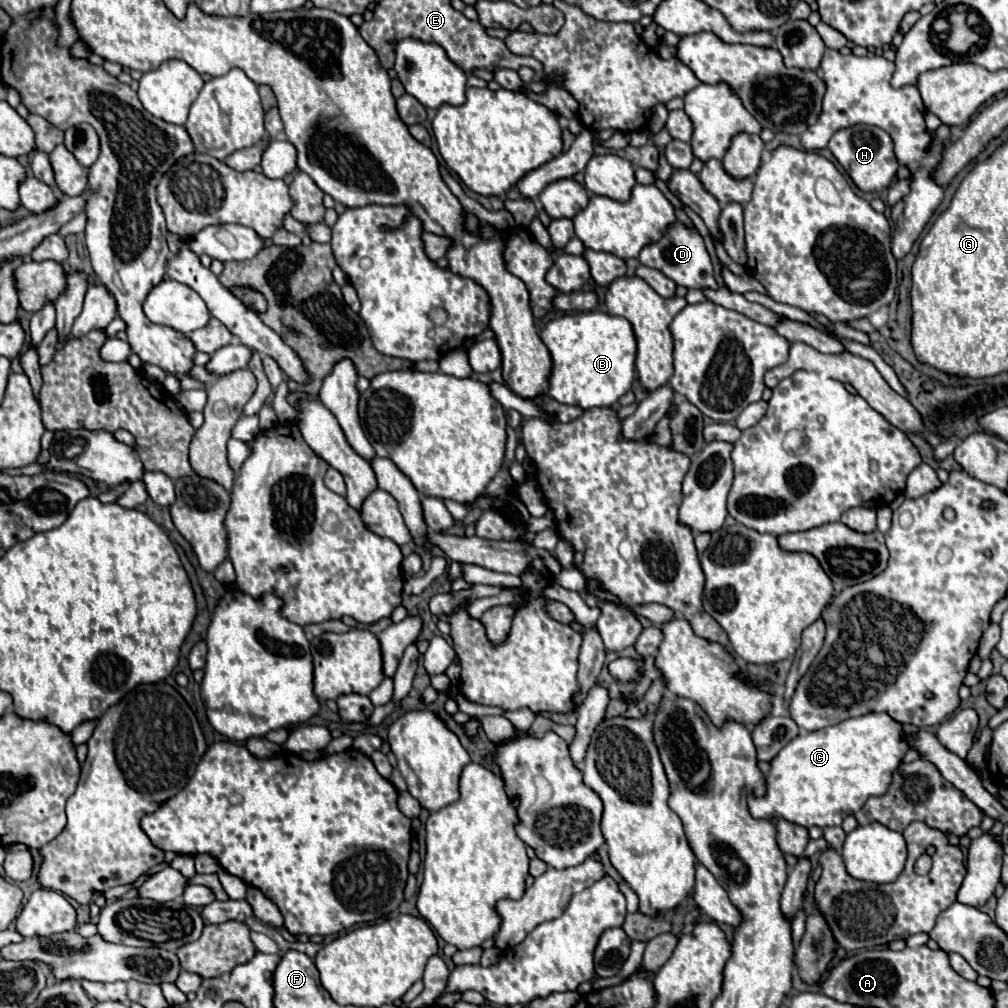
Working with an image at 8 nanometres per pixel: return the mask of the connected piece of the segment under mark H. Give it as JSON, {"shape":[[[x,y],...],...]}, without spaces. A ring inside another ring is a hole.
{"shape":[[[854,125],[854,127],[848,127],[848,129],[840,129],[832,135],[828,149],[838,159],[838,163],[846,169],[846,173],[852,177],[854,185],[862,191],[882,191],[882,189],[890,187],[890,183],[896,175],[898,161],[894,157],[892,139],[880,127]]]}

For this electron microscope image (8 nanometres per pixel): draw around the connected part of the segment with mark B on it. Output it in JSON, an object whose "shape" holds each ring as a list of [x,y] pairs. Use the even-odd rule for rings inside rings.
{"shape":[[[604,311],[568,313],[552,319],[540,331],[540,339],[552,357],[548,395],[556,401],[582,409],[612,407],[630,391],[636,375],[636,337],[628,319]]]}

